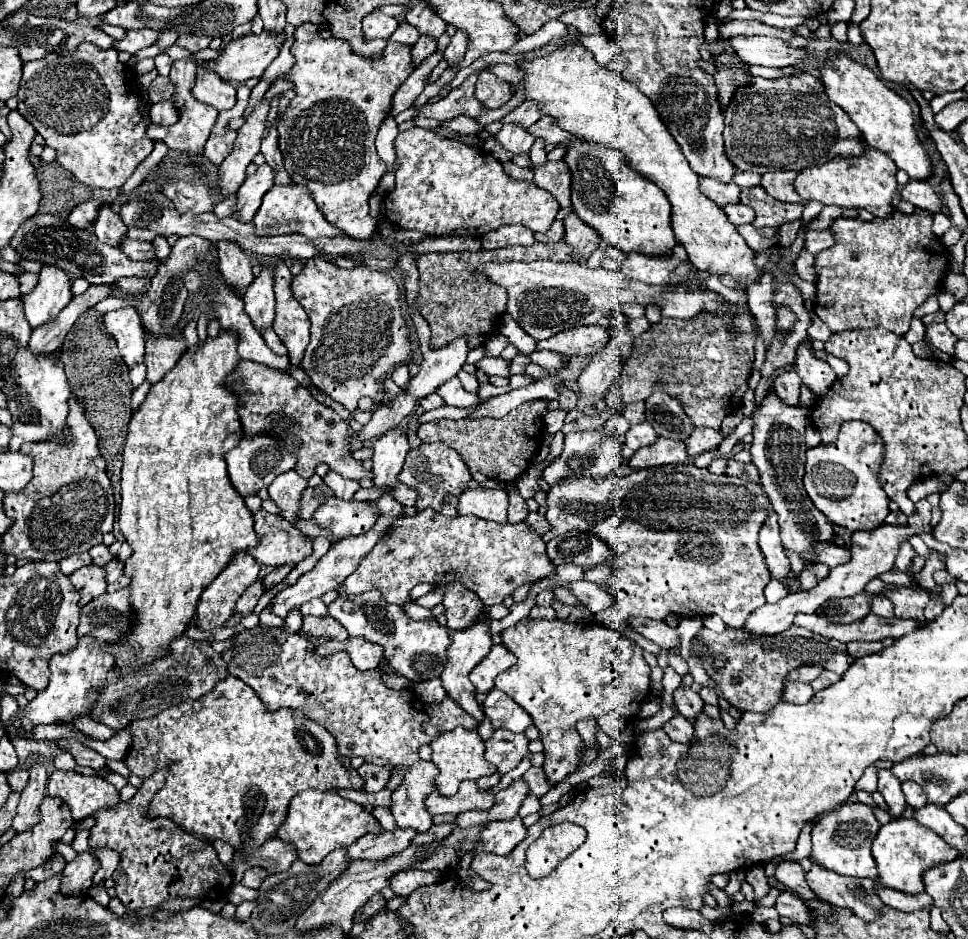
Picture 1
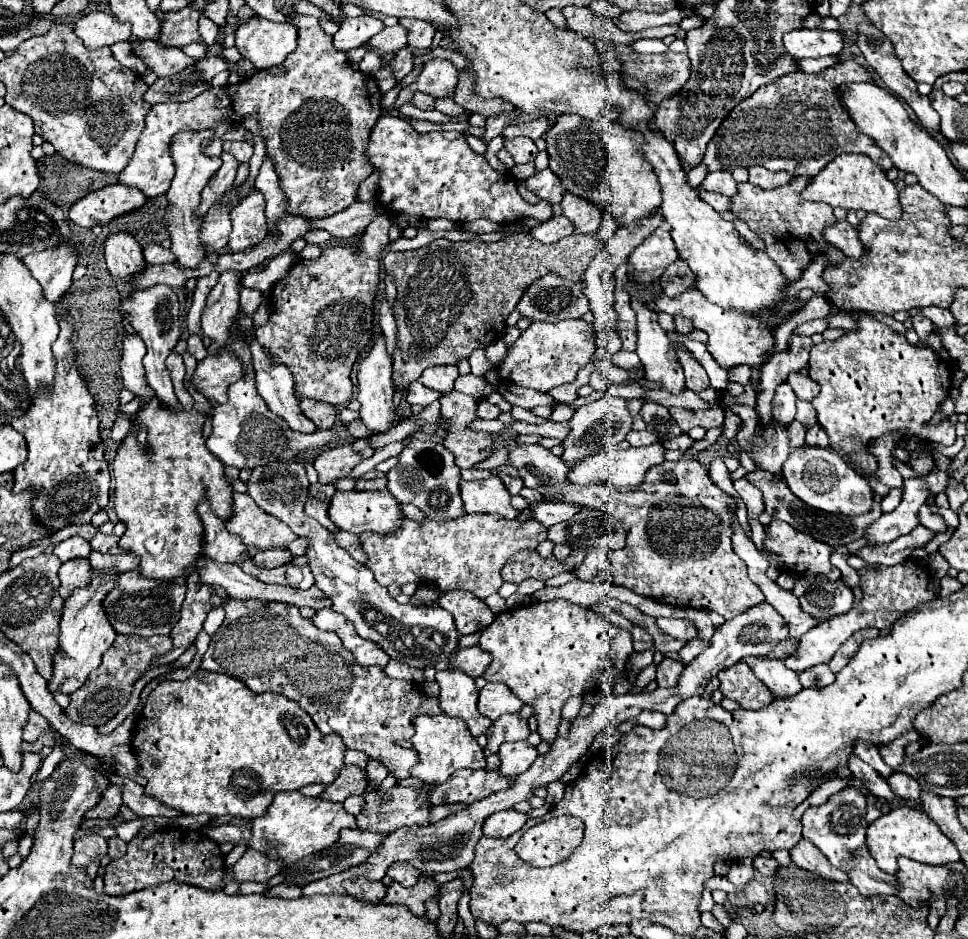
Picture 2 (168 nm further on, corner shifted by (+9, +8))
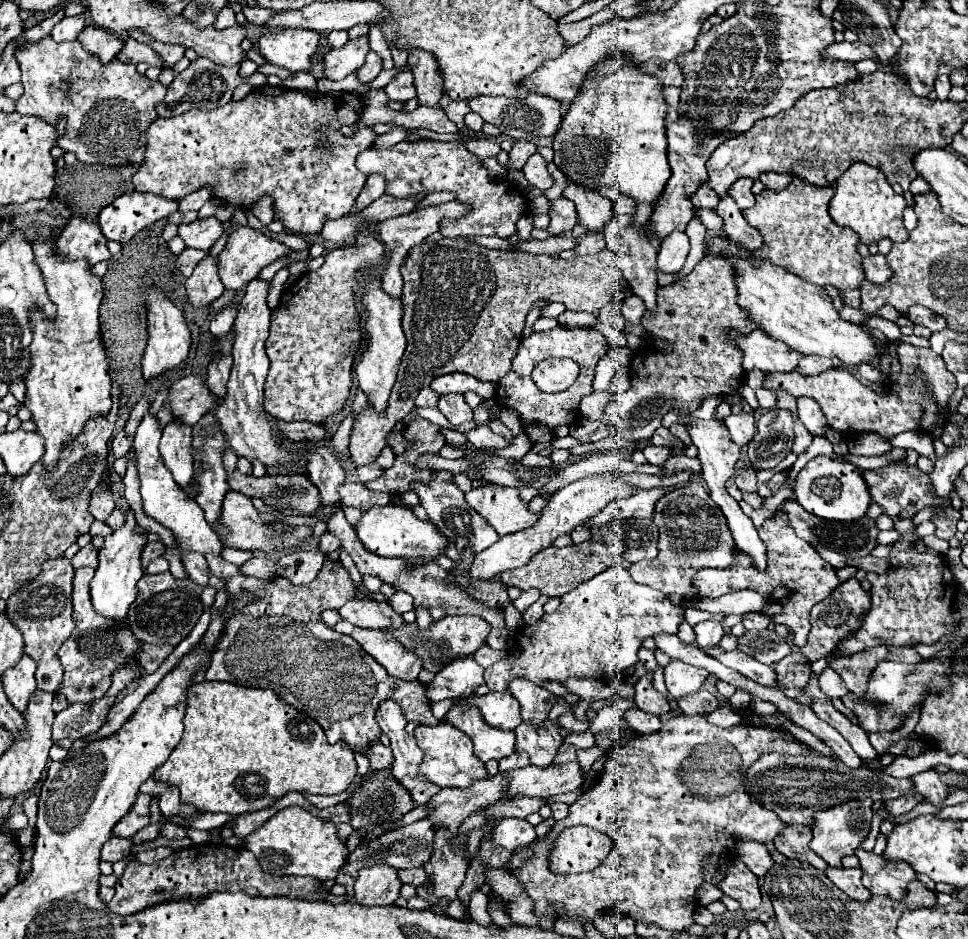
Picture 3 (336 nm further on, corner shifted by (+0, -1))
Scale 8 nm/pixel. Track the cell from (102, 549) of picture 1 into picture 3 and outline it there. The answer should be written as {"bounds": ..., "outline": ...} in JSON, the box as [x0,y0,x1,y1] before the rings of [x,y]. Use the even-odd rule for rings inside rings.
{"bounds":[142,542,164,570],"outline":[[[148,542],[146,544],[146,548],[142,550],[142,568],[146,570],[148,568],[148,564],[150,564],[150,560],[154,560],[154,558],[158,558],[158,556],[162,556],[164,554],[164,544],[162,542]]]}

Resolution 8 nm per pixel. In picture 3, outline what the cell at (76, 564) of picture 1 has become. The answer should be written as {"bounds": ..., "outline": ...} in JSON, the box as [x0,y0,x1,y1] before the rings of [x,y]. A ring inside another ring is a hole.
{"bounds":[72,544,98,568],"outline":[[[86,544],[86,546],[80,548],[80,552],[72,558],[72,566],[74,566],[74,568],[82,568],[82,566],[96,568],[96,566],[98,566],[98,550],[96,550],[92,544]]]}

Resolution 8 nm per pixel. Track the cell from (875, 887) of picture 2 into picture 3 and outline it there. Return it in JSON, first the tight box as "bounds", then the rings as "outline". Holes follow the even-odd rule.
{"bounds":[824,866,870,900],"outline":[[[828,866],[824,872],[842,892],[846,892],[852,900],[868,900],[870,892],[866,892],[866,888],[862,888],[860,876],[862,870],[860,868],[832,868]]]}

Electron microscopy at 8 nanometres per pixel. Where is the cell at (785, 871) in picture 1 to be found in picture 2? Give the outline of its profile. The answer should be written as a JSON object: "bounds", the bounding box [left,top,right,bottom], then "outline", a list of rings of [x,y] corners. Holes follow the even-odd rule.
{"bounds":[755,857,779,877],"outline":[[[757,857],[755,859],[755,869],[761,873],[761,875],[765,875],[765,877],[773,877],[775,873],[777,873],[777,869],[779,869],[779,863],[771,857],[771,859],[763,859],[763,857]]]}

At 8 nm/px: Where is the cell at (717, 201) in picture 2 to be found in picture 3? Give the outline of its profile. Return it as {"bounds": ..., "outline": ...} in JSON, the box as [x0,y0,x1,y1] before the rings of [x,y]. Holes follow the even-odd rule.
{"bounds":[690,182,718,208],"outline":[[[704,182],[704,184],[700,184],[698,188],[696,188],[696,192],[694,194],[690,194],[690,202],[694,204],[694,206],[698,206],[698,208],[716,208],[718,206],[718,194],[708,186],[708,182]]]}

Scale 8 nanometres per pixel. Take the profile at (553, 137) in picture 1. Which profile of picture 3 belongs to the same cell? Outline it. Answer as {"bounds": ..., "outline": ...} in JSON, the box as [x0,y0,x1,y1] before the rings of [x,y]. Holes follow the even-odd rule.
{"bounds":[508,140,536,170],"outline":[[[528,140],[514,142],[514,146],[510,150],[510,158],[508,158],[508,168],[510,170],[520,170],[534,152],[536,152],[536,144],[532,144]]]}

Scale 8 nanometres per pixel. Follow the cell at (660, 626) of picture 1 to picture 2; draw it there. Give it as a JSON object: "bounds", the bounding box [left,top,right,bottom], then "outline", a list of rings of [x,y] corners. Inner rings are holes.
{"bounds":[655,619,697,641],"outline":[[[657,619],[655,621],[657,627],[669,635],[671,639],[681,639],[681,641],[689,641],[697,635],[695,627],[689,623],[689,621],[683,621],[683,619]]]}

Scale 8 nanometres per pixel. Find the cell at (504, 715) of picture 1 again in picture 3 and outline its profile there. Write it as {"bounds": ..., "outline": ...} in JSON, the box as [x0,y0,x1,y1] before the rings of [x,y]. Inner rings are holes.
{"bounds":[460,690,520,730],"outline":[[[508,690],[504,692],[490,692],[486,696],[476,696],[470,694],[460,700],[462,704],[476,706],[480,710],[480,716],[484,718],[486,724],[492,728],[502,728],[502,730],[514,730],[520,722],[520,704],[510,696]]]}

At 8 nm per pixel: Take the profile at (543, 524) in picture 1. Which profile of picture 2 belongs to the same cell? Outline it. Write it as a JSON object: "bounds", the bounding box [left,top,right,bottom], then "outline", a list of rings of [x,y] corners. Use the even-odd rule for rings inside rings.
{"bounds":[531,503,579,527],"outline":[[[533,503],[531,505],[533,519],[537,519],[545,527],[563,523],[563,521],[571,519],[577,511],[579,511],[579,507],[573,507],[569,503]]]}

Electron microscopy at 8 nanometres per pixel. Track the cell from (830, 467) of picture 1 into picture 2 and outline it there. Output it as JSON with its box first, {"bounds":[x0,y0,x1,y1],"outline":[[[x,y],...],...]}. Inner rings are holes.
{"bounds":[785,445,873,515],"outline":[[[805,445],[803,449],[795,449],[789,459],[785,461],[785,481],[787,487],[809,507],[817,507],[821,511],[829,513],[841,513],[841,515],[863,515],[871,509],[873,505],[873,491],[865,483],[865,479],[853,471],[845,459],[829,449],[821,447],[809,447]]]}

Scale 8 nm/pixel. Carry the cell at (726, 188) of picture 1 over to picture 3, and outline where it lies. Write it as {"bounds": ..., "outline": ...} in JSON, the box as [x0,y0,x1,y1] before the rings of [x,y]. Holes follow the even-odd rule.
{"bounds":[730,178,754,210],"outline":[[[738,178],[730,188],[730,196],[742,210],[754,206],[754,194],[750,188],[752,188],[752,178]]]}

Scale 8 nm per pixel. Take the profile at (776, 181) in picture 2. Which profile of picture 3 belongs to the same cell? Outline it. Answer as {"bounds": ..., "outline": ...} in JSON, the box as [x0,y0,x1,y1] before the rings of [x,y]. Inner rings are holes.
{"bounds":[760,172,792,190],"outline":[[[764,172],[760,176],[760,182],[770,188],[770,190],[778,190],[778,188],[786,188],[786,184],[792,182],[792,176],[788,174],[778,174],[778,172]]]}

